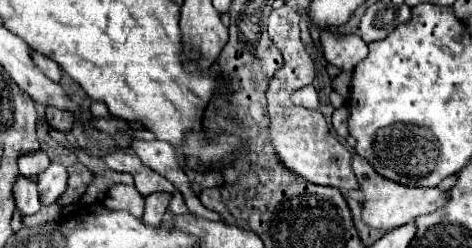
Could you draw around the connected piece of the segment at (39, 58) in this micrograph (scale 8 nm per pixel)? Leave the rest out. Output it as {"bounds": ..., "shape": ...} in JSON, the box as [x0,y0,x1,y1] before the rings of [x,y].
{"bounds":[31,51,61,81],"shape":[[[37,51],[31,53],[31,59],[51,81],[59,81],[61,79],[61,69],[59,69],[59,65],[53,59],[49,59],[49,57],[45,57],[45,55],[37,53]]]}

